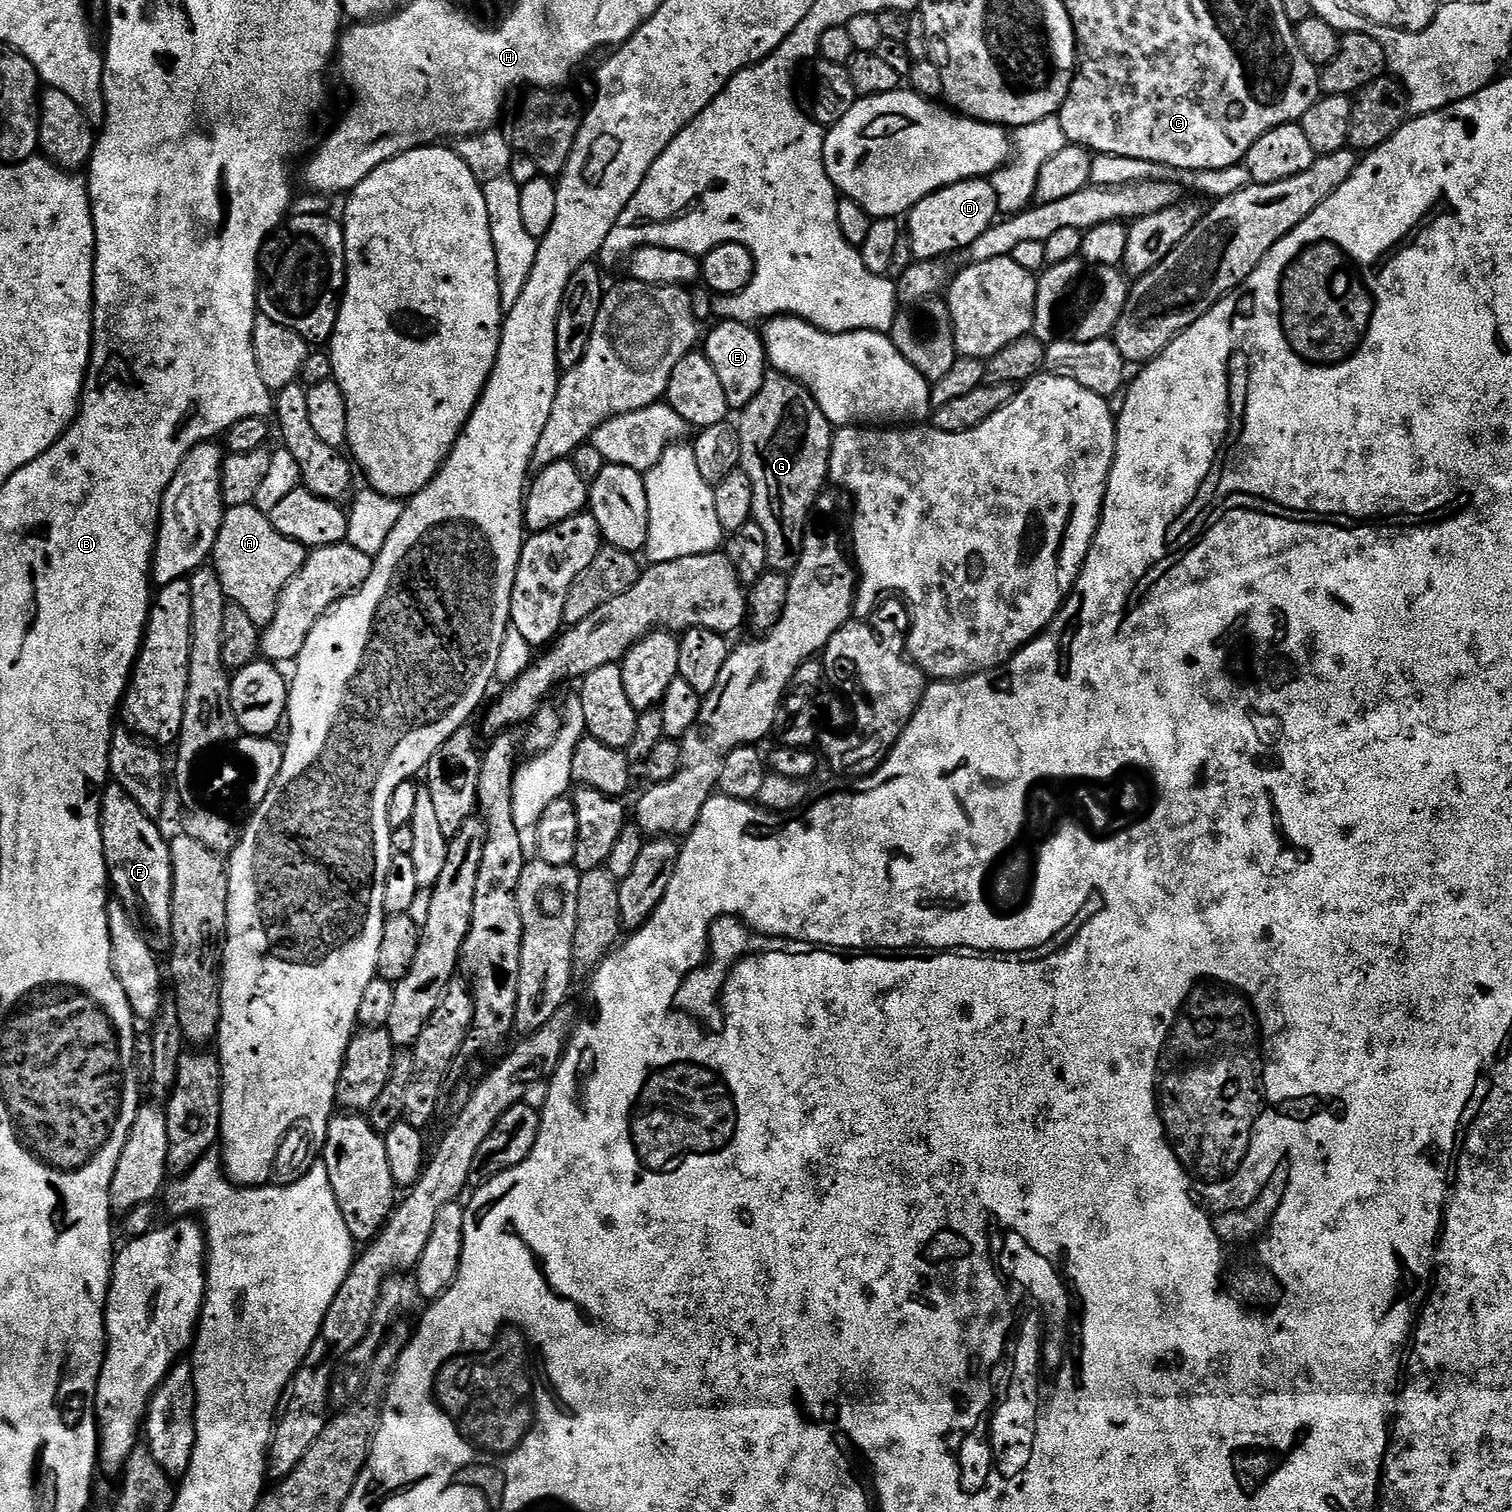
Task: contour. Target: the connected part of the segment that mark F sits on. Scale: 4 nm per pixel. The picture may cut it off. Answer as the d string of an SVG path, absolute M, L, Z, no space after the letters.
M112 782L104 789L100 829L111 891L130 914L130 922L142 934L146 946L157 954L168 954L172 950L172 850L156 824L120 784Z

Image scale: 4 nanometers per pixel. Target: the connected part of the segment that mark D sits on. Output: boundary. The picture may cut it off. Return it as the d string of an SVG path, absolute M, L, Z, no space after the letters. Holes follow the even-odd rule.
M977 178L963 180L945 188L939 188L926 198L922 198L912 207L906 216L906 244L912 247L912 252L917 261L939 261L940 256L952 252L955 248L971 249L972 243L986 230L997 223L998 198L991 179ZM908 220L908 224L907 224Z

